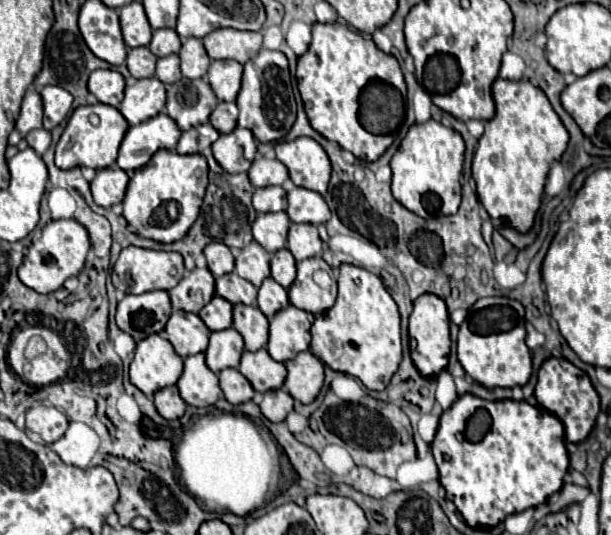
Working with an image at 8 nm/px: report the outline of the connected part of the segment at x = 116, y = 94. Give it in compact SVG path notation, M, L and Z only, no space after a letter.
M94 70L88 78L88 90L98 98L98 102L120 108L124 98L124 78L116 70Z

